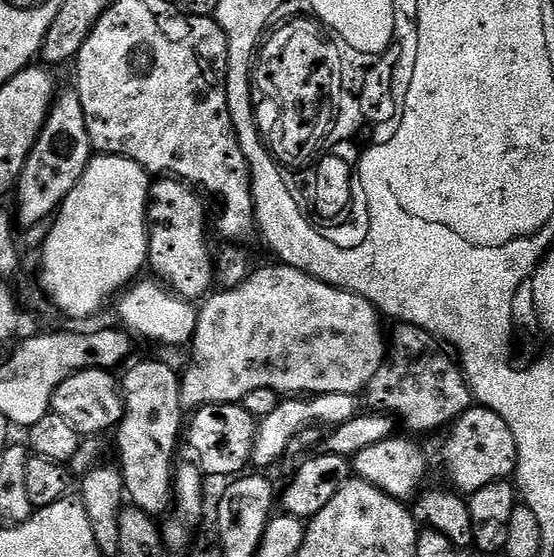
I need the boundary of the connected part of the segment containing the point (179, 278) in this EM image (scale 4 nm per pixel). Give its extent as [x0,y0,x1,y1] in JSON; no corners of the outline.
[147,178,217,302]

